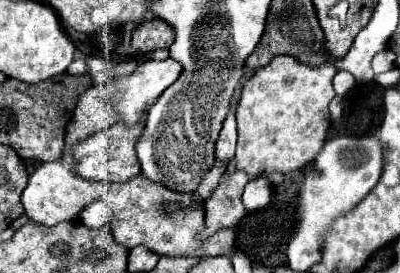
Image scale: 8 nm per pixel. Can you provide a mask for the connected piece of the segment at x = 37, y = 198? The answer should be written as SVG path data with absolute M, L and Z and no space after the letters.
M68 152L60 160L46 162L36 172L30 176L24 192L22 192L22 204L30 220L44 224L44 226L54 226L58 222L74 220L88 202L96 200L98 194L106 188L104 182L86 182L72 172L72 160L68 158Z

